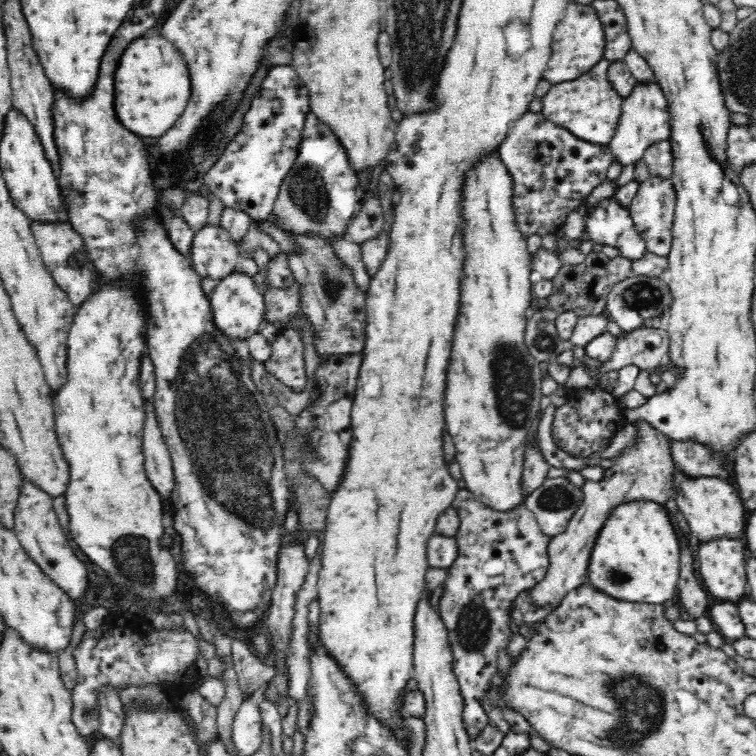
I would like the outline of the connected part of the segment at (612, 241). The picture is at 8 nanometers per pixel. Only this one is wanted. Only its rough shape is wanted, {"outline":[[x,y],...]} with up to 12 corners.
{"outline":[[613,198],[591,212],[584,229],[594,242],[638,260],[646,243],[629,210]]}

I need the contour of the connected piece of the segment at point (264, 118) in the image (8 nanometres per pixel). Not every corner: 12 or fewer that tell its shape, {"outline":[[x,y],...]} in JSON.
{"outline":[[272,67],[203,177],[265,220],[296,160],[309,90]]}

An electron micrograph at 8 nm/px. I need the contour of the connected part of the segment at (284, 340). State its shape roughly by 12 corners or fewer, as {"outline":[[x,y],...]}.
{"outline":[[283,328],[266,370],[291,392],[304,392],[304,342]]}

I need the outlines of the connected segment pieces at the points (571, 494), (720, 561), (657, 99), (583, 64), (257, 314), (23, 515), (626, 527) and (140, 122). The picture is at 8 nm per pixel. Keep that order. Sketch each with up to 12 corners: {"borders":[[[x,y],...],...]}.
{"borders":[[[565,475],[525,496],[540,530],[553,537],[580,509],[582,487]],[[738,537],[700,542],[699,576],[717,602],[748,594]],[[655,81],[623,100],[608,145],[628,168],[669,140],[665,96]],[[568,4],[544,78],[574,80],[603,58],[592,5]],[[236,268],[208,296],[232,340],[258,333],[266,303]],[[22,474],[11,529],[72,599],[88,588],[48,492]],[[665,506],[617,507],[588,581],[618,599],[678,594],[679,535]],[[134,40],[114,76],[116,116],[162,136],[190,98],[182,54]]]}

